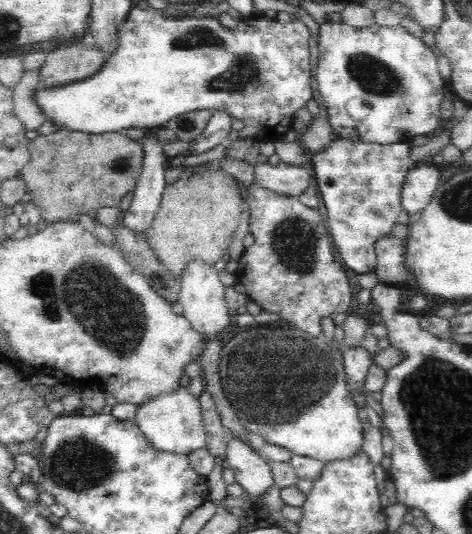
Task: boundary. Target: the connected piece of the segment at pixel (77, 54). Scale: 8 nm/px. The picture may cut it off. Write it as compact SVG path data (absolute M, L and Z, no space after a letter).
M80 40L72 41L47 53L38 69L38 80L42 88L66 86L96 75L104 64L102 52L96 46L87 49Z

